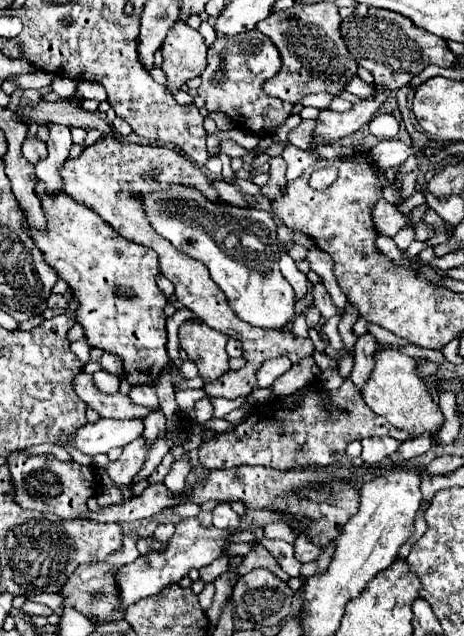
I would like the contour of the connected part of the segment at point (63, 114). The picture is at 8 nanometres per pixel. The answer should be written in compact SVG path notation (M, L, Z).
M76 90L68 100L63 100L63 102L37 102L31 108L23 108L19 114L25 122L29 122L33 118L45 126L47 126L47 120L55 120L57 124L67 124L67 126L81 126L81 128L93 126L93 128L99 128L105 138L109 138L113 134L113 128L101 120L99 112L83 110L83 101Z

